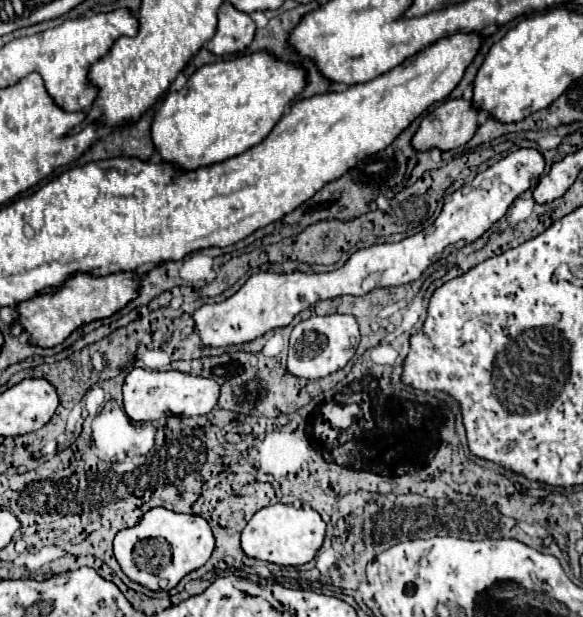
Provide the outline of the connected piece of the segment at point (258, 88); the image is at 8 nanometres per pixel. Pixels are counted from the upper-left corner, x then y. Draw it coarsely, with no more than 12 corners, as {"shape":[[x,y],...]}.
{"shape":[[268,51],[200,67],[152,121],[164,161],[258,145],[306,87]]}

